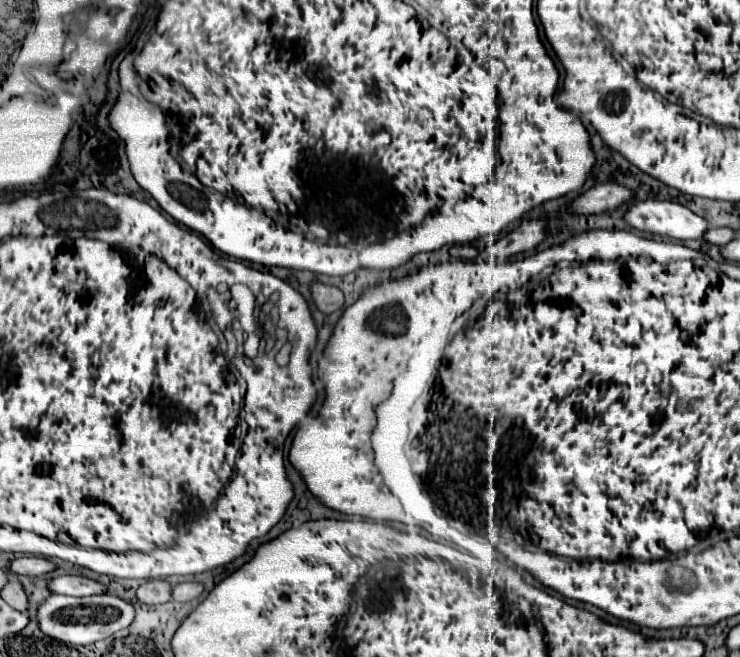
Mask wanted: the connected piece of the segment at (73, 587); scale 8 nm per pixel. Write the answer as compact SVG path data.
M61 575L47 581L47 589L51 593L59 595L73 595L73 597L87 597L87 595L99 595L105 593L105 587L97 581L91 581L87 577L73 577L73 575Z

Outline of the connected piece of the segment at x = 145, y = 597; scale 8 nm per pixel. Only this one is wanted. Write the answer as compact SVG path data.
M153 579L153 581L145 581L139 589L137 589L137 599L141 603L147 605L159 605L171 599L171 583L165 579Z

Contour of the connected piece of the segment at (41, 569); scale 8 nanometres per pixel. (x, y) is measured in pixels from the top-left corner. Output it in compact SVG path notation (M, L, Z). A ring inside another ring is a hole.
M15 557L9 569L17 575L43 575L55 569L55 565L43 557Z

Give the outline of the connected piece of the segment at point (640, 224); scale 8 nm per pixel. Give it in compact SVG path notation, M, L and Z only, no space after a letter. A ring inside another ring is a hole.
M657 199L633 203L623 215L623 219L639 231L679 241L701 239L703 233L709 229L707 221L695 215L685 205Z

